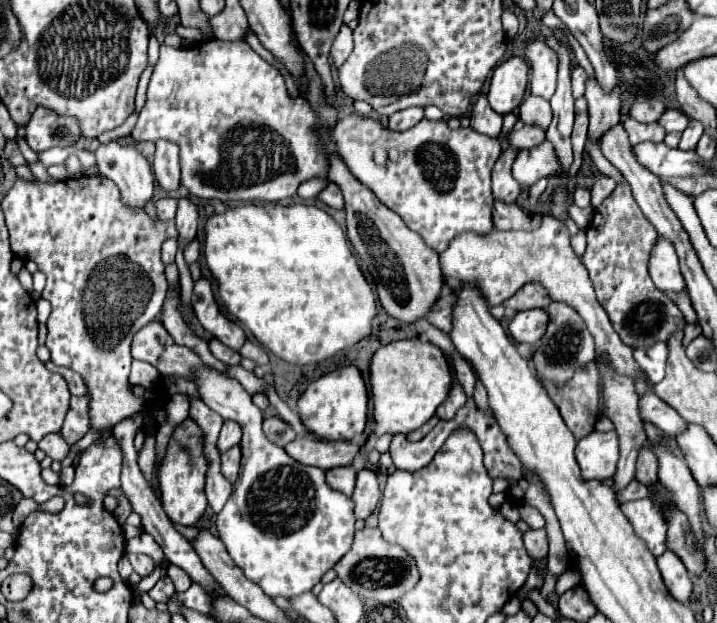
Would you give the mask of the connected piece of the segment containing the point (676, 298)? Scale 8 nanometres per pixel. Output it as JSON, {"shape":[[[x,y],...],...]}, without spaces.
{"shape":[[[687,290],[679,293],[668,291],[665,293],[678,306],[687,324],[695,323],[697,321],[697,315],[692,307]]]}

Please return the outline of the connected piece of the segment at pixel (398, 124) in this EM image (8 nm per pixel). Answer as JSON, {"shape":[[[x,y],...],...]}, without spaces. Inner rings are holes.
{"shape":[[[412,106],[412,108],[404,108],[400,112],[394,112],[388,120],[388,128],[390,130],[398,130],[404,132],[408,128],[412,128],[414,124],[418,124],[424,118],[424,108],[420,106]]]}

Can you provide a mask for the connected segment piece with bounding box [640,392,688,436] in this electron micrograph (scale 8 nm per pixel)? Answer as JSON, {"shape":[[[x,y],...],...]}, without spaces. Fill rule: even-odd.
{"shape":[[[648,392],[640,398],[640,416],[642,420],[654,422],[670,436],[678,436],[688,428],[688,422],[672,406],[666,406],[666,402],[660,400],[654,392]]]}

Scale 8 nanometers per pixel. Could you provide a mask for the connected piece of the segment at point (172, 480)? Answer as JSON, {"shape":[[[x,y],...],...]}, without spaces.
{"shape":[[[188,418],[170,438],[166,456],[162,460],[158,478],[162,488],[162,508],[166,516],[174,524],[182,526],[196,526],[196,522],[202,518],[208,502],[204,494],[204,480],[206,480],[206,458],[202,454],[202,432],[194,426],[194,422]]]}

